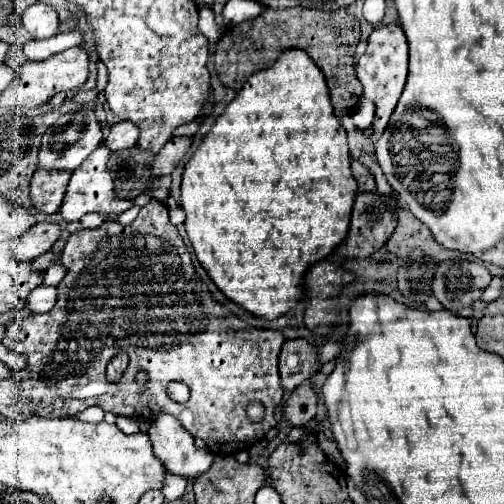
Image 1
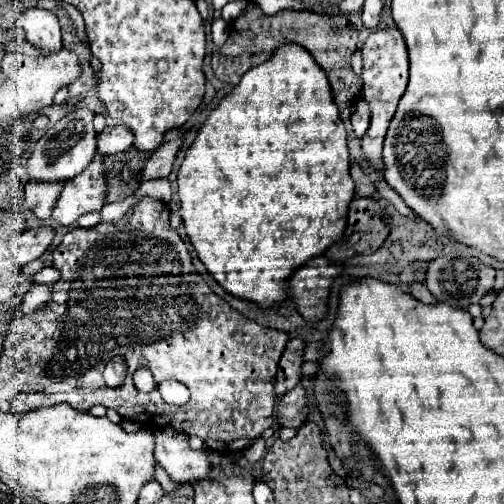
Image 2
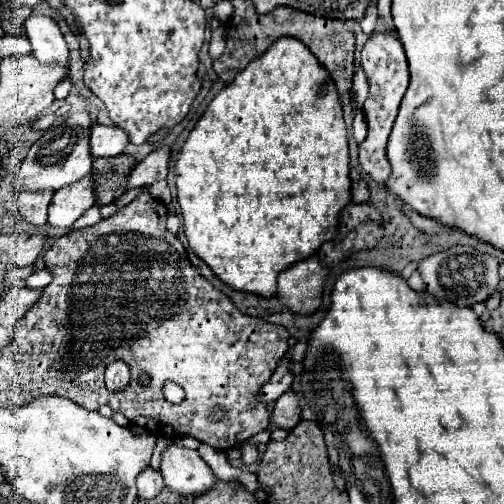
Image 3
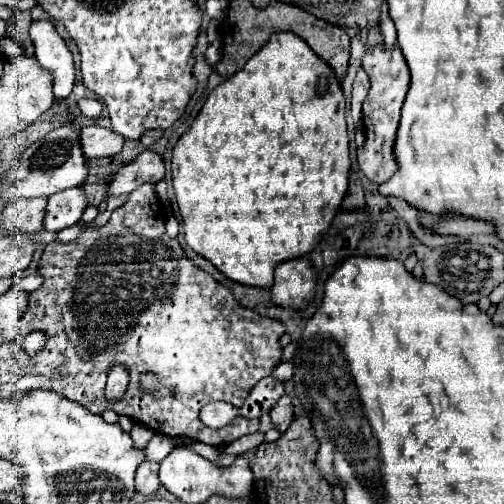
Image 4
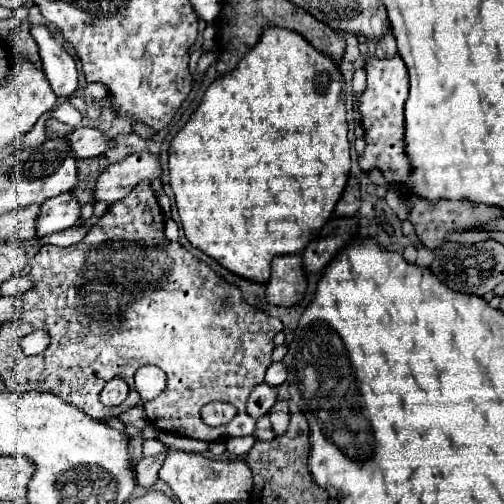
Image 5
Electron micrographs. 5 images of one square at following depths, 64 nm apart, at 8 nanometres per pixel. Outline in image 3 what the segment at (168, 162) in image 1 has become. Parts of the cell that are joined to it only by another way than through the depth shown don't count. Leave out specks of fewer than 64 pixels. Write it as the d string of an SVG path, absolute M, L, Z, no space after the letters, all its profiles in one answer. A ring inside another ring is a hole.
M160 146L152 154L148 154L138 166L132 170L128 188L138 188L138 186L148 186L156 180L164 180L168 174L168 162L170 162L170 146Z

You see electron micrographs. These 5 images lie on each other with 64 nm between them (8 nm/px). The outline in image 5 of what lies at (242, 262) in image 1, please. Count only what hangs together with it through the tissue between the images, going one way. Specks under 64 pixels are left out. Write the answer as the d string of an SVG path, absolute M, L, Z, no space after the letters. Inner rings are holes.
M266 28L256 48L252 48L238 68L222 78L218 78L204 94L198 110L192 114L188 124L178 132L178 136L170 144L170 186L176 196L178 214L182 220L184 234L188 242L214 258L220 266L230 270L232 274L250 280L266 284L270 280L270 262L274 256L282 254L296 254L306 248L306 244L312 238L312 232L322 228L330 216L334 214L334 206L342 196L342 190L348 180L350 172L350 144L348 144L348 124L346 124L346 96L344 96L344 82L342 72L338 66L334 66L332 58L324 56L312 44L304 40L298 32L284 30L284 28Z

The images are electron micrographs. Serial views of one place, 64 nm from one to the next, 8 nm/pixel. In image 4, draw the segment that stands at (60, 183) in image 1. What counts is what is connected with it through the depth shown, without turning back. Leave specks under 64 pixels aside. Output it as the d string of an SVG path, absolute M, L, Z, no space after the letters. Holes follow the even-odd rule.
M48 198L16 200L4 210L2 222L16 234L38 234L42 230L40 224L44 220L44 204L48 204Z

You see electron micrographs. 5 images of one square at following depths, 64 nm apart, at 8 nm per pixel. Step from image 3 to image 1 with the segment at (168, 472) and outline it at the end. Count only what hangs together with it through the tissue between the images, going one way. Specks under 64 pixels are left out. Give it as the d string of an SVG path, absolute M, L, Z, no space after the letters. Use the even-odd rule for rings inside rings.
M160 412L158 420L150 422L148 436L154 446L154 454L176 476L196 478L206 472L214 460L210 450L198 450L194 446L194 438L172 414Z

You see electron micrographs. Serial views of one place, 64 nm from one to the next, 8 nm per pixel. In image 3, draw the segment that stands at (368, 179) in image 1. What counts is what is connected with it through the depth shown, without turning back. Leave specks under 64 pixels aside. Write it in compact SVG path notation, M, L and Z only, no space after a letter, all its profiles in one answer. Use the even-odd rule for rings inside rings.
M356 168L350 170L350 178L352 178L352 202L356 202L356 204L366 202L370 198L370 188Z

